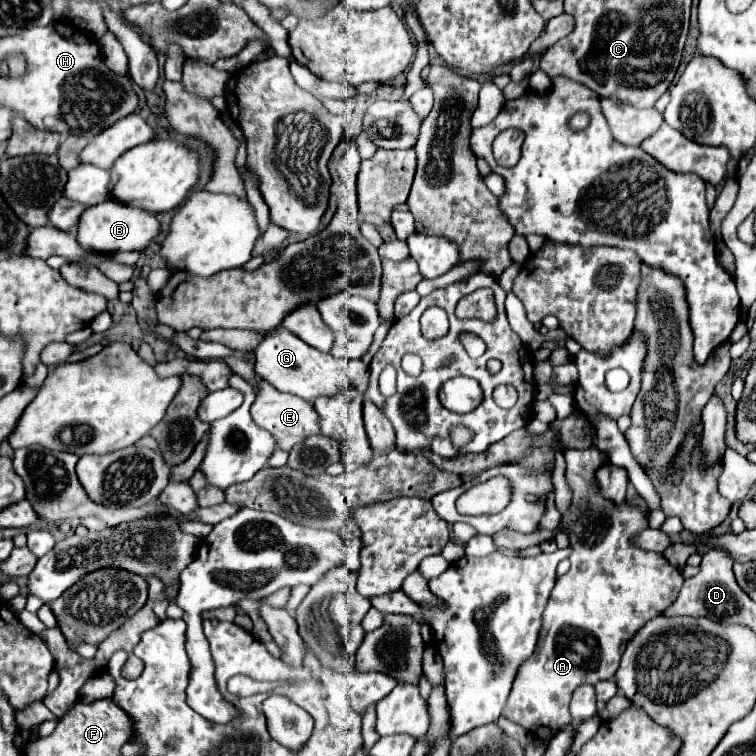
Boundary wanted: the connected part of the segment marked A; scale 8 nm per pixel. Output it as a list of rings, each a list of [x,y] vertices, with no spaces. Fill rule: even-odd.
[[[567,449],[567,481],[573,489],[573,501],[569,515],[565,517],[565,525],[569,527],[569,543],[573,547],[571,553],[571,569],[561,575],[555,583],[551,599],[543,613],[543,627],[537,641],[537,647],[525,663],[521,663],[517,671],[517,679],[513,681],[513,691],[509,693],[509,703],[505,705],[503,717],[515,721],[525,727],[535,739],[549,743],[567,723],[571,723],[569,701],[573,691],[583,685],[595,685],[603,679],[613,679],[621,661],[621,651],[629,639],[643,627],[645,621],[661,615],[679,595],[683,585],[683,575],[679,569],[671,567],[661,553],[643,551],[631,545],[631,537],[647,529],[647,513],[627,503],[615,505],[601,499],[599,491],[593,489],[591,481],[597,469],[597,449]]]

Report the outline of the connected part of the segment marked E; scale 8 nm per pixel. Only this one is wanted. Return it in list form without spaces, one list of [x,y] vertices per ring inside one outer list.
[[[257,379],[257,387],[259,387],[259,393],[257,393],[257,399],[255,399],[253,409],[251,409],[253,421],[261,429],[269,431],[273,435],[273,439],[277,439],[279,449],[289,451],[295,443],[301,443],[301,439],[319,433],[317,413],[313,411],[313,405],[309,401],[295,397],[295,395],[289,395],[289,393],[281,393],[273,385],[265,383],[263,379]]]

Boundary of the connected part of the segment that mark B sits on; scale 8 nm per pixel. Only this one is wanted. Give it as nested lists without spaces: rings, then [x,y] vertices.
[[[107,199],[99,205],[87,207],[77,225],[77,243],[85,251],[93,253],[115,253],[115,251],[141,251],[159,235],[159,219],[155,213],[141,211],[119,201]]]

